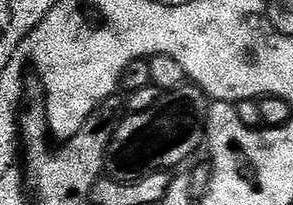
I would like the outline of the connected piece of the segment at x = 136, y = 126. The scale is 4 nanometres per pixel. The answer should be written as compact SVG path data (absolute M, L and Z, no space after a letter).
M179 100L175 104L161 104L138 113L139 120L122 118L112 134L109 176L112 180L133 183L155 171L172 171L182 167L205 144L206 101Z

